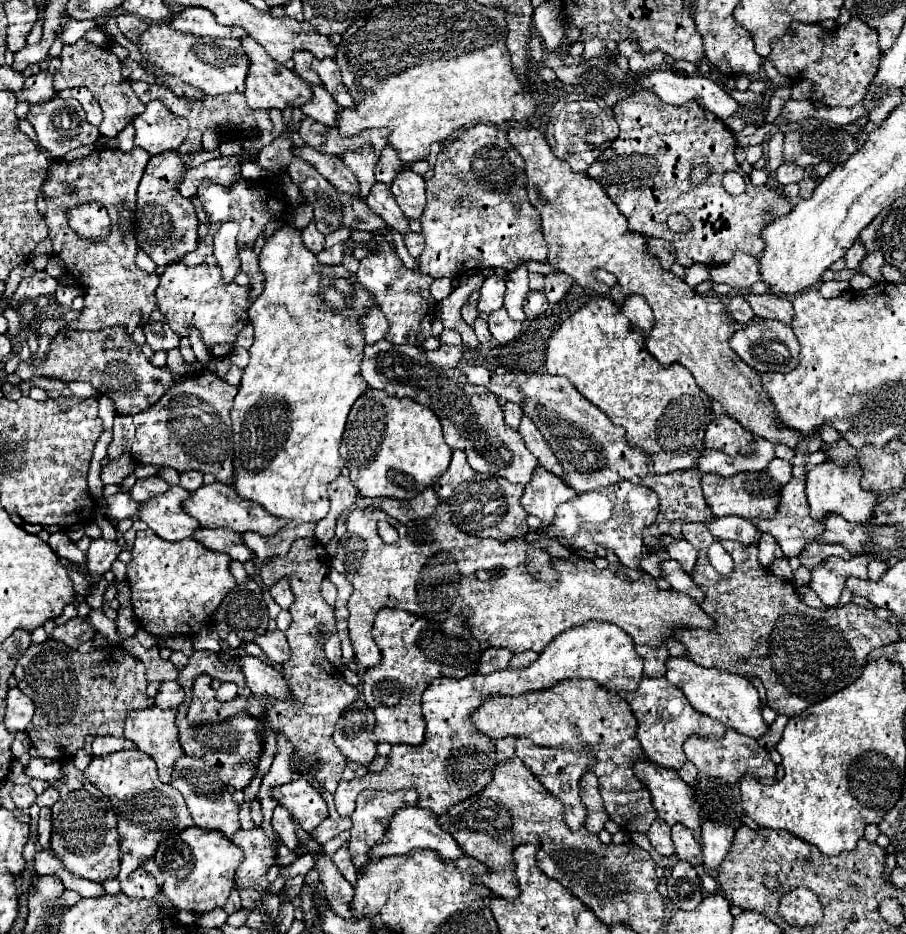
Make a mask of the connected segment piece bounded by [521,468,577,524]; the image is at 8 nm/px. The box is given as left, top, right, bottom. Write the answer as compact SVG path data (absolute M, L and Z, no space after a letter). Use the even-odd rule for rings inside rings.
M537 468L531 484L527 484L521 504L527 514L537 516L543 524L549 524L555 516L555 508L575 496L577 492L567 486L559 476L547 472L545 468Z

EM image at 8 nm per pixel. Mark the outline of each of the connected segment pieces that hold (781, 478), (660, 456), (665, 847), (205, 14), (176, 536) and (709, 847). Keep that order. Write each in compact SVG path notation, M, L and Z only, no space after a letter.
M775 458L775 460L769 464L767 472L771 472L771 476L775 476L775 480L781 482L781 484L787 484L787 480L793 478L791 462L785 462L785 460L779 460L779 458Z
M635 294L635 296L629 296L627 302L623 304L623 308L619 308L617 304L613 304L611 298L601 296L601 298L591 300L589 304L585 304L583 308L579 308L577 312L573 312L571 316L565 314L565 298L563 298L563 302L549 304L547 310L543 312L543 316L539 316L539 318L535 318L535 320L525 320L525 322L523 322L523 332L521 332L515 340L511 340L507 346L497 346L493 356L495 356L497 360L501 358L501 360L505 362L505 368L511 370L511 372L547 372L547 374L561 374L561 376L567 376L567 378L571 380L571 384L573 384L591 404L595 404L599 410L603 410L603 412L611 418L611 422L613 422L615 426L623 426L623 428L627 430L627 442L629 442L631 446L643 448L647 454L651 454L651 456L655 458L655 472L657 472L657 474L669 474L669 472L673 472L673 470L689 470L689 468L695 468L695 462L697 462L699 454L701 454L703 448L705 448L705 444L703 444L705 428L707 428L707 424L709 424L711 418L713 418L711 400L709 400L709 396L703 394L703 390L695 384L695 378L691 376L691 372L689 372L685 366L673 364L673 366L665 368L665 366L661 366L661 364L647 352L647 348L645 348L645 334L651 332L651 324L653 324L653 312L651 312L651 308L645 304L643 296L637 296L637 294Z
M655 820L647 832L647 838L651 842L651 846L661 854L661 856L671 856L675 854L675 848L671 844L671 836L669 836L671 828L667 824L663 824L663 820Z
M201 6L185 8L177 18L171 20L171 26L179 32L195 34L195 36L209 36L209 38L241 38L245 36L243 28L237 26L223 26L215 20L215 16Z
M173 486L163 496L153 496L149 502L145 502L139 518L167 542L191 538L193 532L199 530L199 522L183 510L183 502L189 496L191 492L185 488Z
M703 820L701 830L703 830L705 868L715 870L715 868L719 868L719 864L723 862L723 858L731 850L731 842L733 842L735 832L731 826L727 826L723 822L715 822L715 820Z

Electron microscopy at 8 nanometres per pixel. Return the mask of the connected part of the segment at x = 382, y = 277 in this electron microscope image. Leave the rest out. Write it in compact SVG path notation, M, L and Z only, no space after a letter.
M375 236L381 244L381 250L377 254L367 254L357 270L359 282L373 292L381 312L385 314L389 322L389 336L387 340L391 344L411 344L411 346L423 346L423 342L431 336L431 324L435 320L437 302L429 294L429 286L433 282L431 276L407 270L397 256L393 248L387 248L379 236Z

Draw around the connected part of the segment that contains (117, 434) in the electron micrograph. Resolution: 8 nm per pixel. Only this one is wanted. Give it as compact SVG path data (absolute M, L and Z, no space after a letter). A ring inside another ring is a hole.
M117 414L113 422L113 442L109 446L109 458L117 460L119 456L127 454L135 438L135 426L129 414Z

